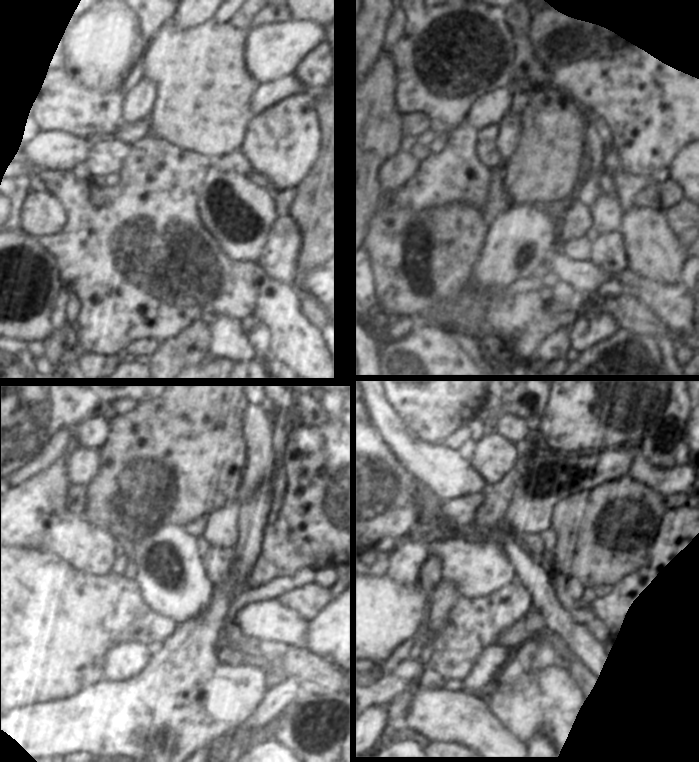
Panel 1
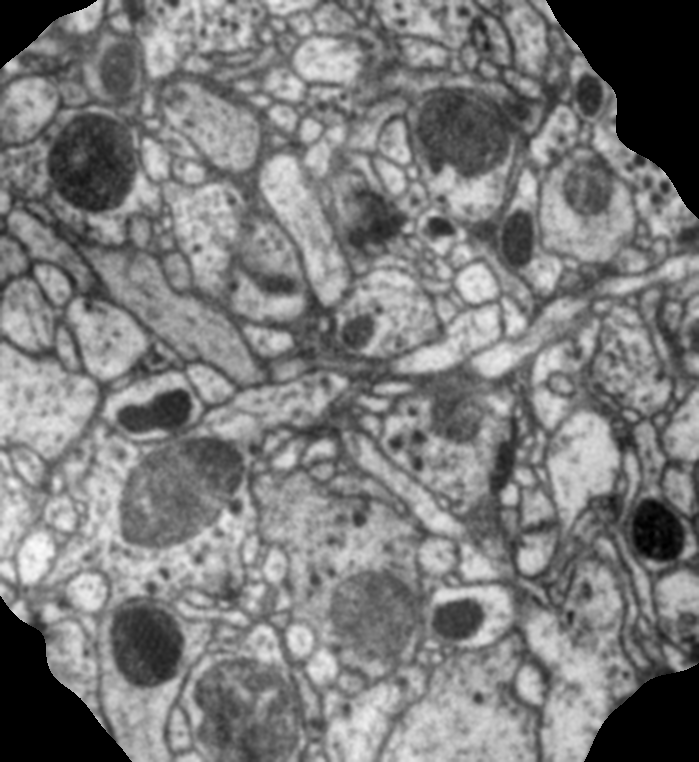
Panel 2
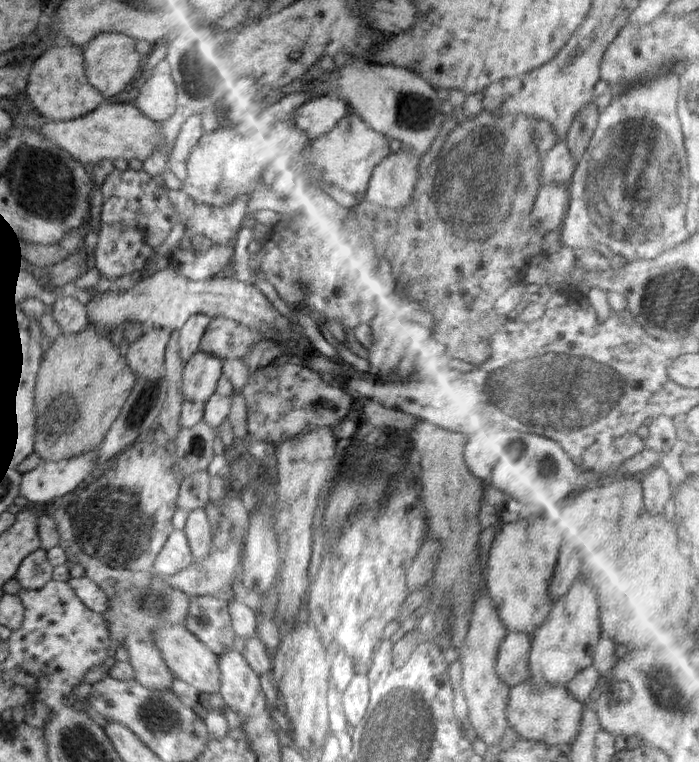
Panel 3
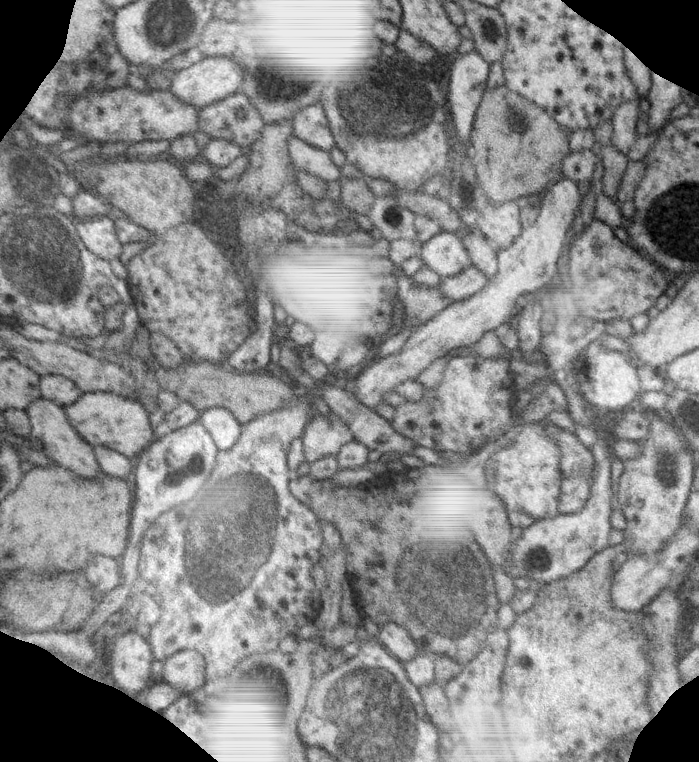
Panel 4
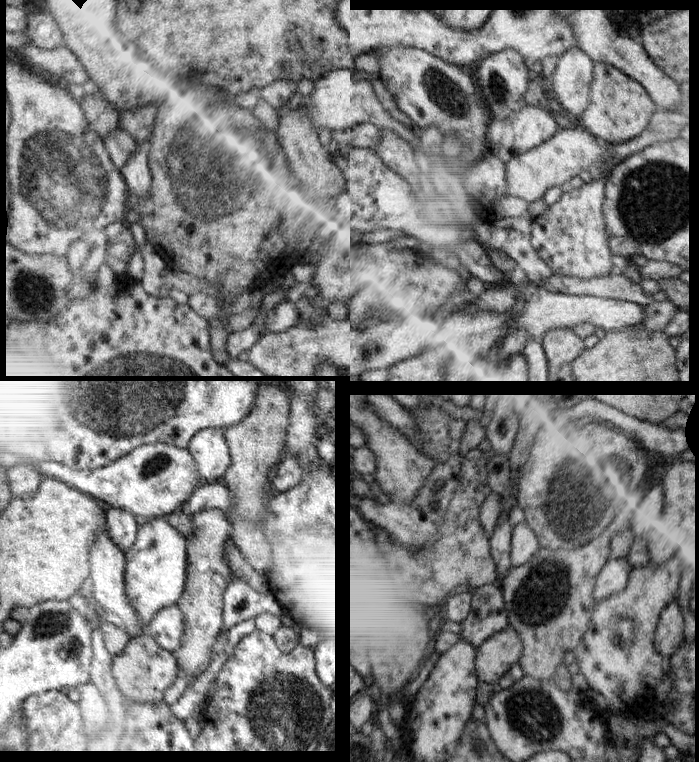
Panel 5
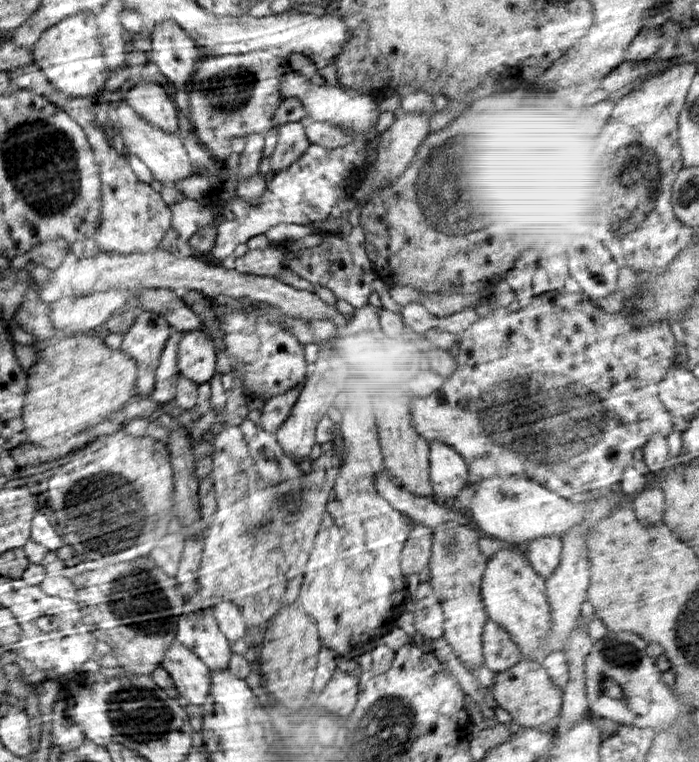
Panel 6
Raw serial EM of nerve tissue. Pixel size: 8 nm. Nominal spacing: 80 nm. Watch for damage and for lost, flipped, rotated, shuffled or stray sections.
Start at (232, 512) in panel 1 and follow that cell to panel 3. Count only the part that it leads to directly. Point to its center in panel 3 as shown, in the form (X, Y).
(392, 184)

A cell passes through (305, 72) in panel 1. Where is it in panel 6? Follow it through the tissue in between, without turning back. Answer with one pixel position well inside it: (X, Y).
(501, 654)

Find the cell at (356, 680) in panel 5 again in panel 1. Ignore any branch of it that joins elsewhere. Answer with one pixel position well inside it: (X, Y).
(491, 106)

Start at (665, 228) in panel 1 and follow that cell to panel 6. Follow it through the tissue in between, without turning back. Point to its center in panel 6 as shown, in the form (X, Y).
(192, 679)

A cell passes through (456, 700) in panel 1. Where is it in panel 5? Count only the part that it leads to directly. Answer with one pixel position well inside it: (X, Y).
(572, 150)

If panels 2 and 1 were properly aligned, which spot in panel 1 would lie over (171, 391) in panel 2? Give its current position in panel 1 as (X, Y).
(258, 215)

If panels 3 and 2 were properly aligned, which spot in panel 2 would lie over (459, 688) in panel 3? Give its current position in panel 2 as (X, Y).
(69, 234)

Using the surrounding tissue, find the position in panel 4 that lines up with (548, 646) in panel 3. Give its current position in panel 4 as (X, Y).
(56, 418)

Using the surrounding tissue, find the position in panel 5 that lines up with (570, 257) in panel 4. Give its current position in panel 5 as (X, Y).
(571, 279)

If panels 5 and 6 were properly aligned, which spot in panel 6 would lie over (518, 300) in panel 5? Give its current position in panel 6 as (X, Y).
(190, 281)

